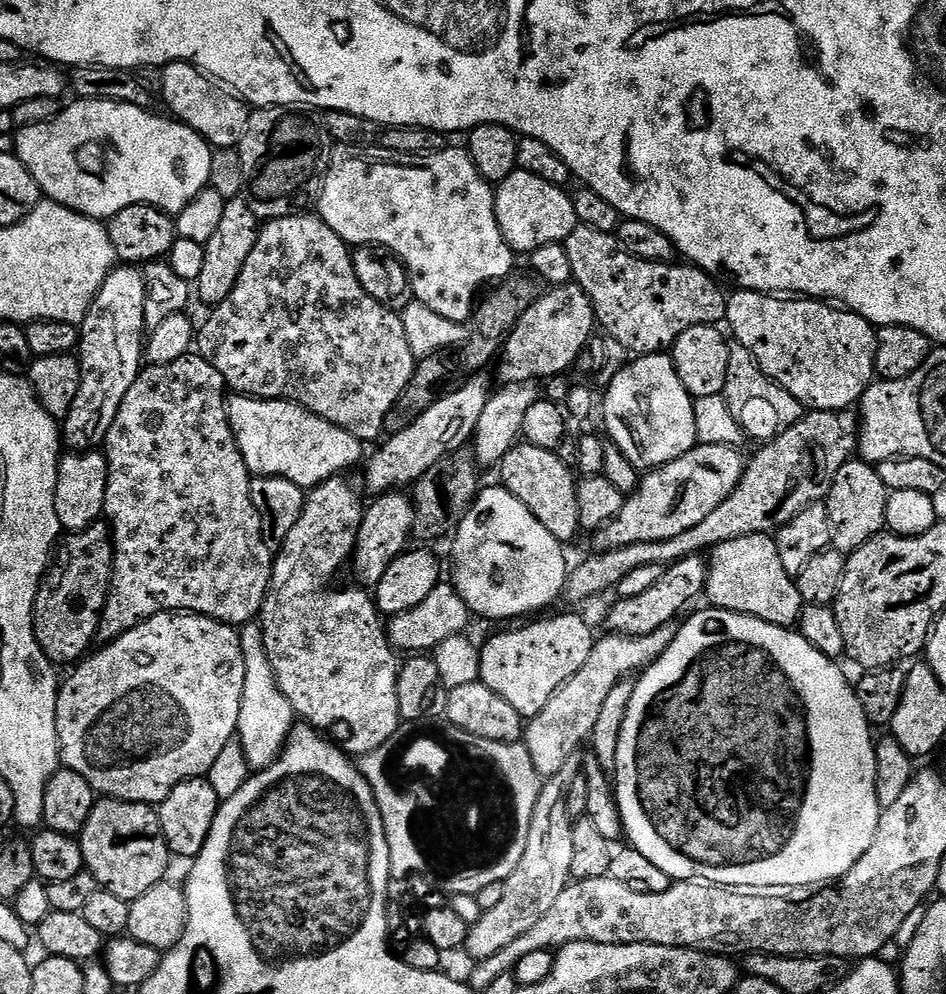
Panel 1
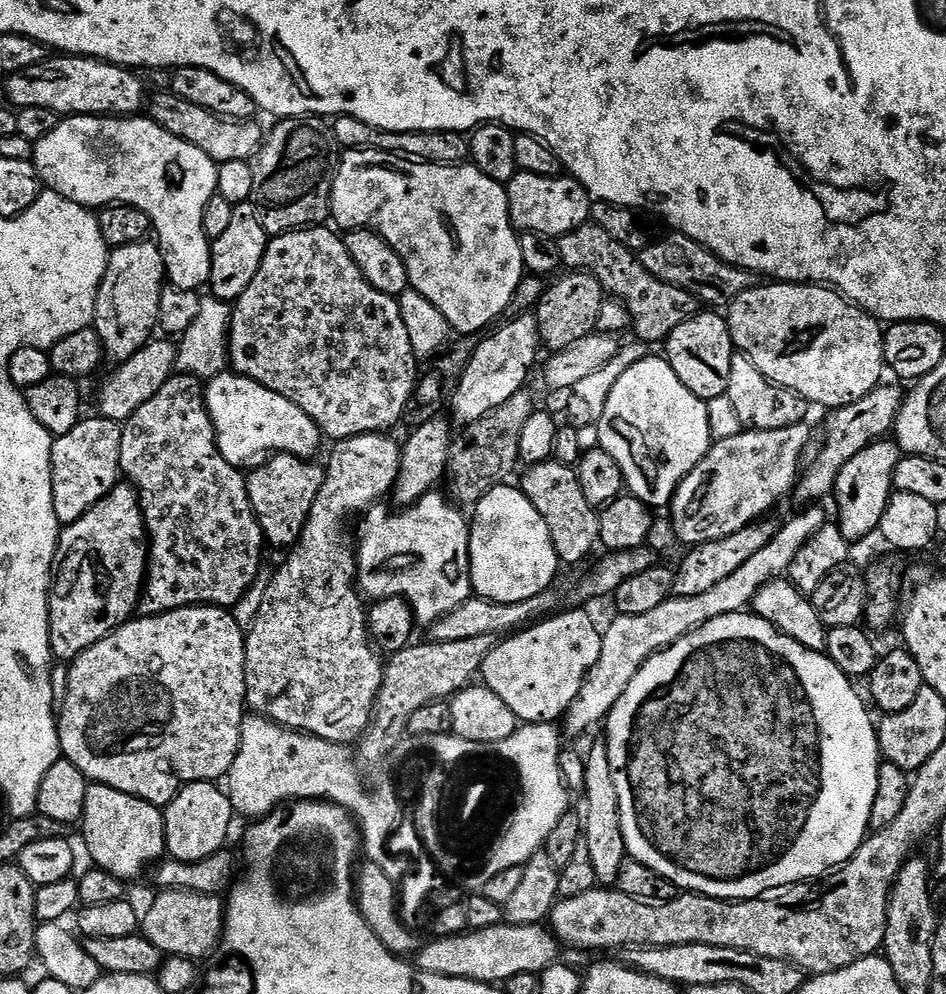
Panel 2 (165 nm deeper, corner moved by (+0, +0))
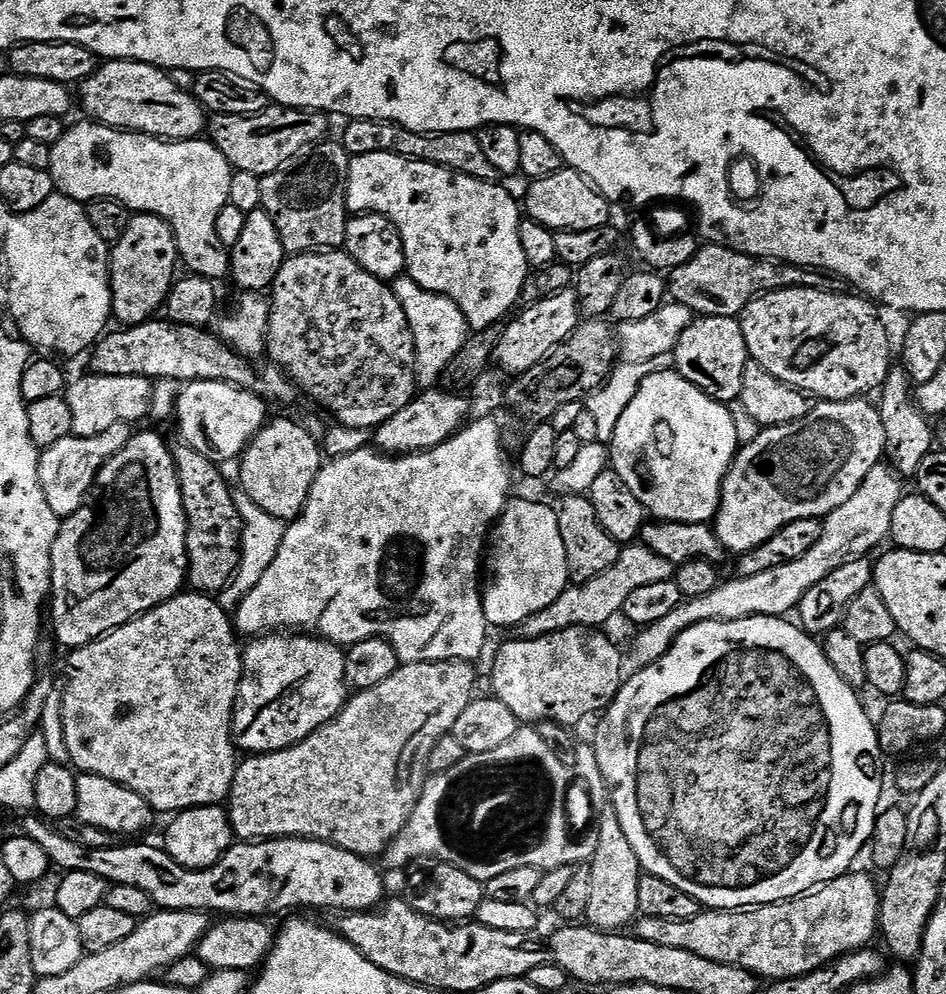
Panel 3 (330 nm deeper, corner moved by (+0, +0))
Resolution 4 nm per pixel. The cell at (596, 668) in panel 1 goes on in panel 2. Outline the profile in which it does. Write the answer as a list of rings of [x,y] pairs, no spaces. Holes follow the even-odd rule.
[[[808,506],[804,516],[796,516],[789,524],[780,524],[776,536],[750,562],[745,562],[730,578],[718,582],[706,594],[697,596],[673,595],[662,606],[650,610],[650,614],[634,614],[633,616],[617,615],[616,621],[607,629],[603,629],[602,654],[598,662],[590,670],[588,679],[584,681],[578,698],[570,705],[566,713],[568,732],[572,736],[580,736],[588,732],[596,723],[607,721],[610,710],[622,698],[626,686],[638,674],[638,670],[655,652],[662,652],[678,642],[695,628],[700,628],[714,618],[722,618],[726,614],[745,611],[752,599],[774,579],[783,577],[789,571],[796,555],[811,538],[825,527],[824,512],[820,506]]]

